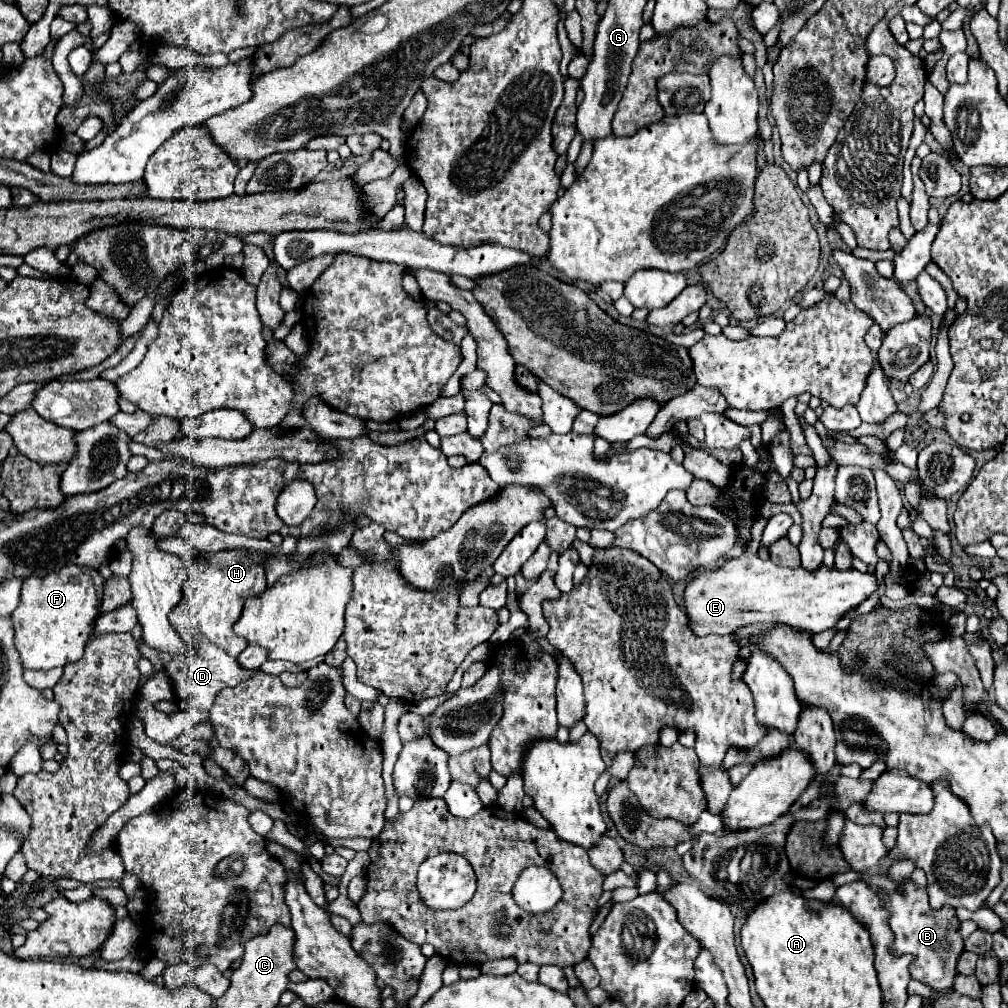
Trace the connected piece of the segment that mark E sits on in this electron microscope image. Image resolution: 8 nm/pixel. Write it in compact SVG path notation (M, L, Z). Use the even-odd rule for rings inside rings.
M741 555L737 559L729 559L723 567L717 571L705 571L697 573L685 587L685 613L689 619L689 627L693 635L703 637L709 633L717 635L731 635L739 627L753 625L753 623L785 623L791 627L799 627L811 633L821 633L825 629L831 629L839 617L863 603L873 591L877 589L877 579L871 573L859 573L857 569L851 571L837 571L837 569L827 569L821 565L815 573L807 573L803 567L789 569L789 567L779 567L771 561L765 561L761 557L747 557Z

